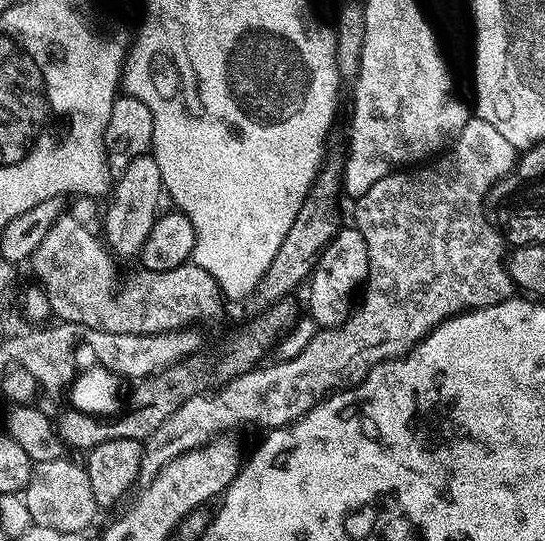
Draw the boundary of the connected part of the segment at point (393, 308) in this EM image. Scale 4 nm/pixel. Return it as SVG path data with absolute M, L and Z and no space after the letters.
M474 115L433 163L410 167L405 171L391 171L387 177L380 179L380 183L364 191L364 195L357 198L353 224L360 235L364 235L364 243L368 243L368 275L366 284L360 290L360 300L351 309L346 321L335 329L318 329L304 351L295 358L274 359L271 365L259 364L213 391L189 397L146 438L142 446L138 481L145 483L156 479L159 471L172 459L234 431L230 429L259 425L262 431L269 431L289 425L291 421L299 421L327 395L360 384L374 365L394 357L405 357L437 325L450 317L467 309L483 309L511 296L516 286L504 260L504 249L502 253L504 238L486 218L484 202L490 188L513 172L515 160L514 145L508 143L508 139L504 139L492 123Z

